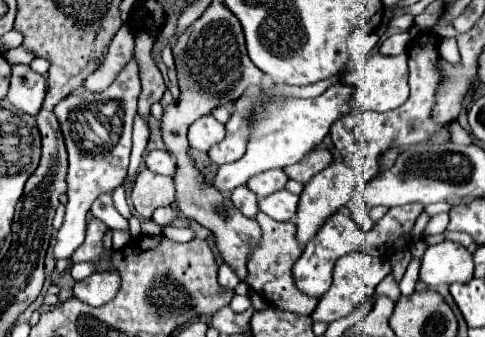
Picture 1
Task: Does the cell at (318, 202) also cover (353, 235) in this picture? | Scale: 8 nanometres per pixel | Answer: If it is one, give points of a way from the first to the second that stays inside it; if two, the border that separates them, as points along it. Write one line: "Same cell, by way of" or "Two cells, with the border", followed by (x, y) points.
Two cells, with the border (304, 246), (319, 232), (320, 227), (328, 217), (339, 211), (340, 207), (348, 205)

